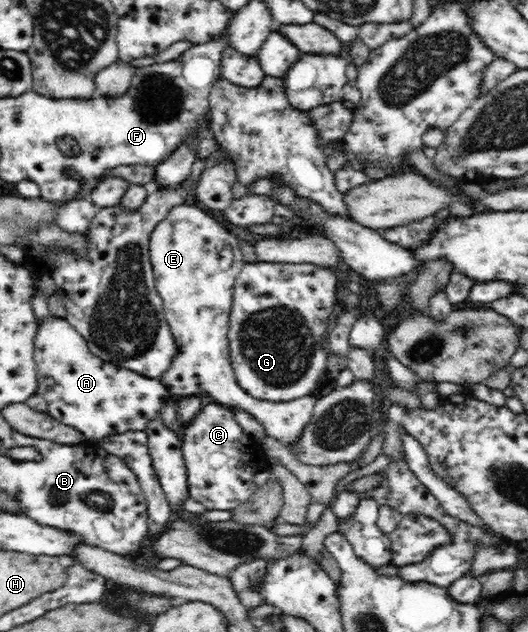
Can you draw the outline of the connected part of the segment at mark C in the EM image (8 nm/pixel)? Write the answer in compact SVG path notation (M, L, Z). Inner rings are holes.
M208 400L182 430L189 497L202 503L206 510L230 510L249 501L257 490L254 475L264 471L267 463L266 453L257 447L257 440L238 425L233 412Z

